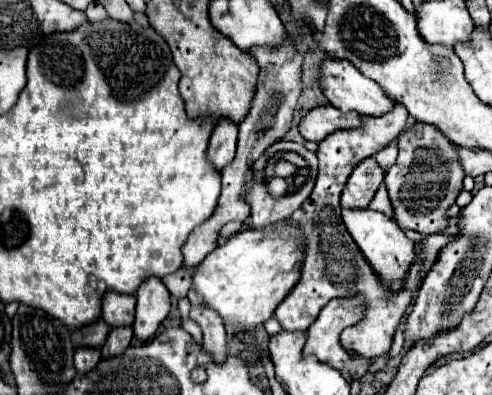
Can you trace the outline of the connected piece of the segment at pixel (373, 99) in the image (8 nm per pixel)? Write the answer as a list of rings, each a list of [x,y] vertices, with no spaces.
[[[327,57],[323,61],[323,65],[321,65],[321,89],[323,89],[325,97],[329,99],[329,103],[343,113],[357,111],[357,113],[363,113],[363,115],[381,117],[395,107],[395,103],[385,95],[385,91],[381,91],[377,81],[365,77],[357,67],[353,67],[353,63],[343,61],[343,59]]]

